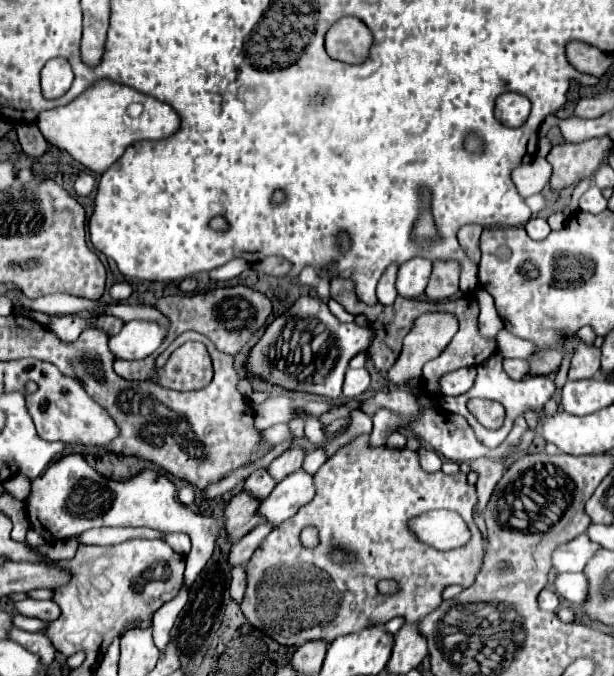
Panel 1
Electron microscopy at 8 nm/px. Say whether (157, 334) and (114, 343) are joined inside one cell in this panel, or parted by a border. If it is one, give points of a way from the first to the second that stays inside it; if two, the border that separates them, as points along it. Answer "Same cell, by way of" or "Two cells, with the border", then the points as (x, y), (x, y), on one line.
Same cell, by way of (135, 338)

